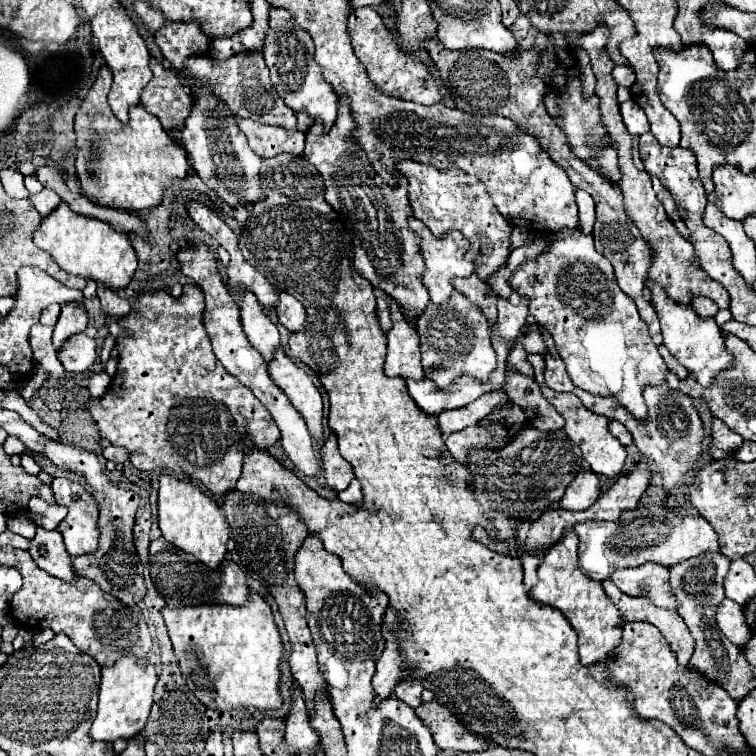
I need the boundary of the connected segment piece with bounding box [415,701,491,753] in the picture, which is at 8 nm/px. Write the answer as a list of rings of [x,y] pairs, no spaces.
[[[437,701],[421,703],[415,711],[417,717],[431,729],[439,749],[457,749],[465,753],[475,753],[491,747],[491,743],[485,737],[477,737],[473,731],[469,731],[453,711],[449,711],[445,705]]]

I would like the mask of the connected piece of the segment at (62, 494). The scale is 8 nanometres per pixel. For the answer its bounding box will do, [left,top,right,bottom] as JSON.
[51,477,99,557]

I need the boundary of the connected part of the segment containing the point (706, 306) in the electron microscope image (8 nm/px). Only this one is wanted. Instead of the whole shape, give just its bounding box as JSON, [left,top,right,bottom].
[691,297,717,317]

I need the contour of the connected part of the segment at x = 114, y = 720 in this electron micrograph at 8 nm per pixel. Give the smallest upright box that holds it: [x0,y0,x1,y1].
[91,655,157,743]

